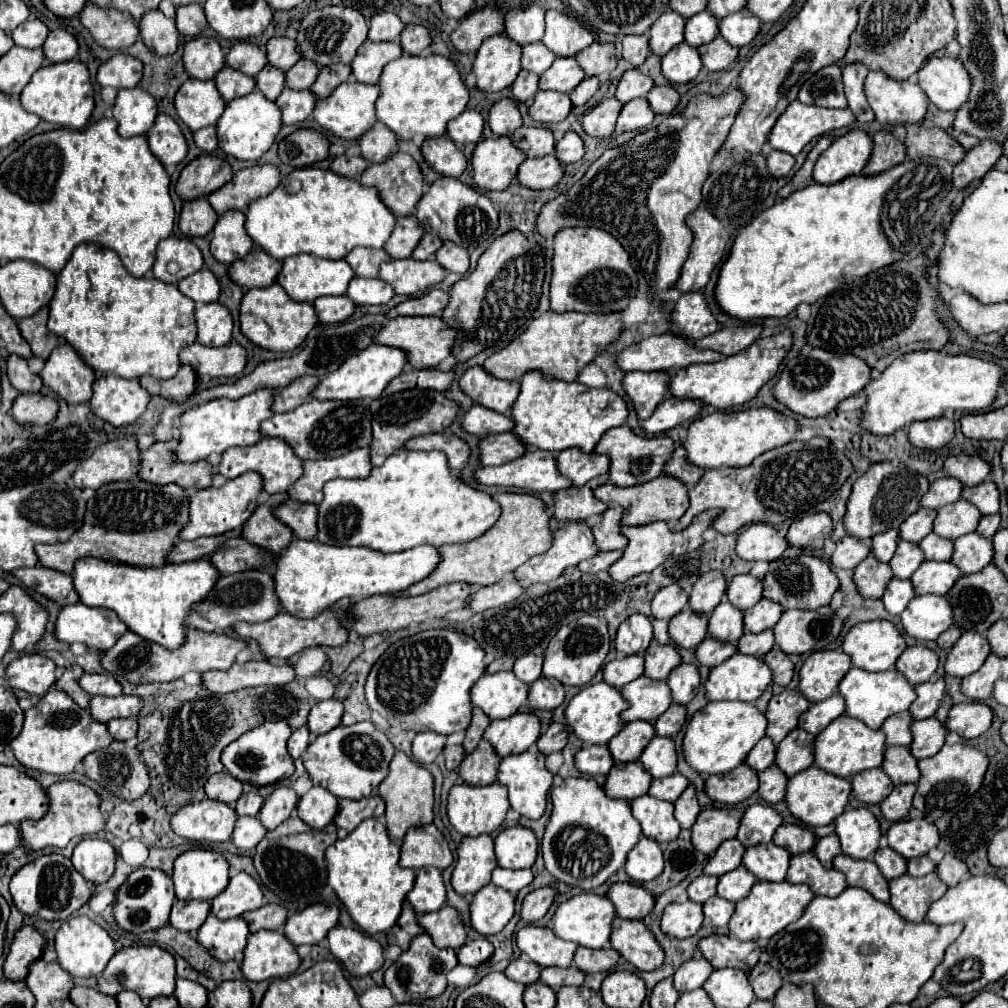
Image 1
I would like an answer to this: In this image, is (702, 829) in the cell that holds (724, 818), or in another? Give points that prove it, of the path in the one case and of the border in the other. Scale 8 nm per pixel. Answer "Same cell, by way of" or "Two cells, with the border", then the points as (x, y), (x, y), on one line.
Same cell, by way of (713, 827)

